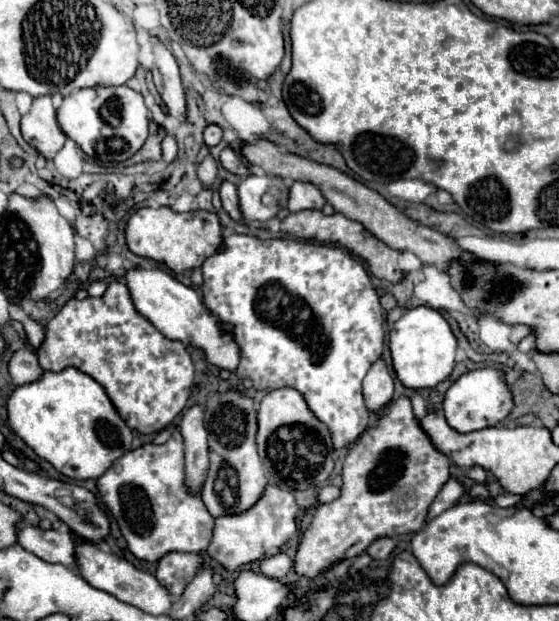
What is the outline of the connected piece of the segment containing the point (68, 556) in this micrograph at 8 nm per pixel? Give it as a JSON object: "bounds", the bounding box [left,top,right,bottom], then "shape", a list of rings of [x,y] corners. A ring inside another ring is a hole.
{"bounds":[19,524,77,568],"shape":[[[19,524],[19,544],[51,564],[63,564],[77,568],[77,554],[73,546],[73,538],[59,530],[41,530],[29,524]]]}

